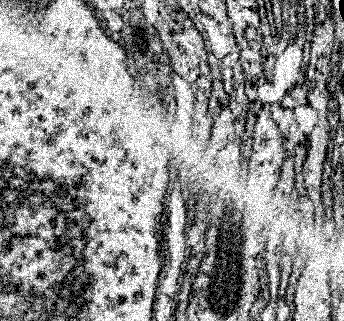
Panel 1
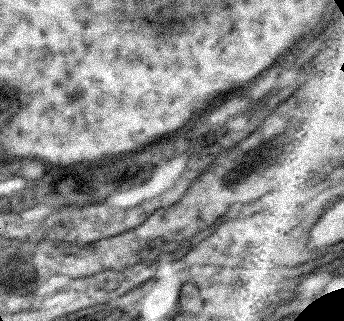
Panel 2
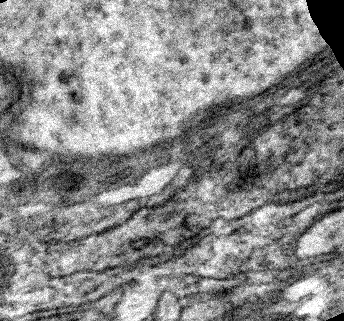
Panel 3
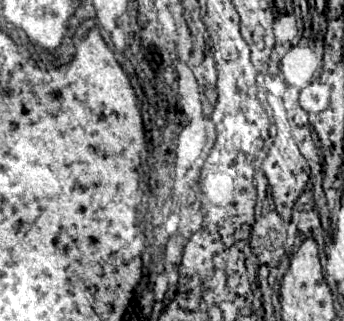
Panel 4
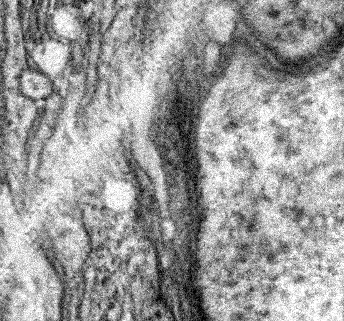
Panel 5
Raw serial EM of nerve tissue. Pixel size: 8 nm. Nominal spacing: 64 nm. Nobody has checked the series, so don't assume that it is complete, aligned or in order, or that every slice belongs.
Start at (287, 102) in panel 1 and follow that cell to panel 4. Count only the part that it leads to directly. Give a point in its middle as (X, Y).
(316, 98)

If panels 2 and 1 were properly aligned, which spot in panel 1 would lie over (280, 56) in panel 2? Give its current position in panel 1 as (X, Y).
(152, 306)

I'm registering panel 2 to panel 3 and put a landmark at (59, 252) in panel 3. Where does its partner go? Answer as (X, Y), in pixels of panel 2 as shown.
(75, 255)

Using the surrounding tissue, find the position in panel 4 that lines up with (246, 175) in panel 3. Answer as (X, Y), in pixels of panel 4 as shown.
(217, 230)

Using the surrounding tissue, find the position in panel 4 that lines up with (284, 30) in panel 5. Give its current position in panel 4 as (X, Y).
(58, 19)

